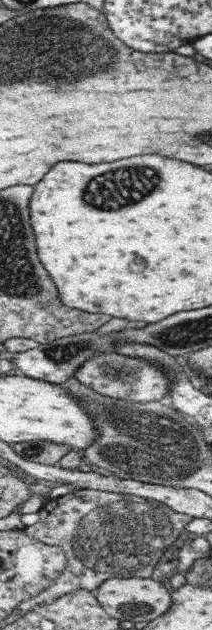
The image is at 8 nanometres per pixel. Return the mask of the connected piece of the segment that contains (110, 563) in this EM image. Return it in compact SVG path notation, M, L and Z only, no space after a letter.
M75 489L71 494L43 502L39 514L39 522L24 528L24 532L42 543L62 547L69 558L69 566L66 575L20 605L18 610L24 613L52 604L70 592L80 589L93 592L105 580L116 577L148 579L152 566L192 519L149 499L87 489Z

